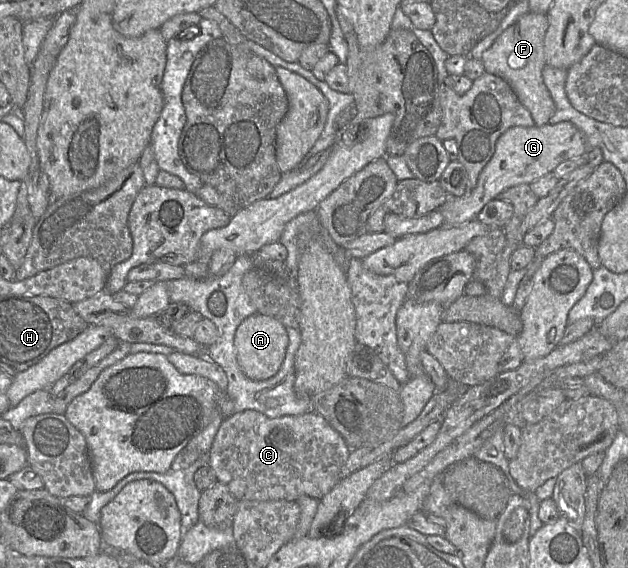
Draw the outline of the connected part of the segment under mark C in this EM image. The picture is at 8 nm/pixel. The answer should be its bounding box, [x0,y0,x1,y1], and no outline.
[207,410,350,501]

